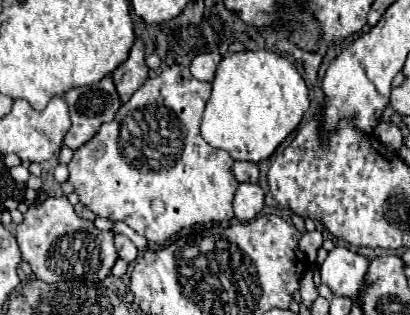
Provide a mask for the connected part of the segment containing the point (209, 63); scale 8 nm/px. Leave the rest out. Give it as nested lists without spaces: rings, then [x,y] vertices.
[[[200,53],[192,59],[190,63],[190,73],[198,79],[198,81],[212,81],[214,79],[214,71],[220,63],[220,53]]]

